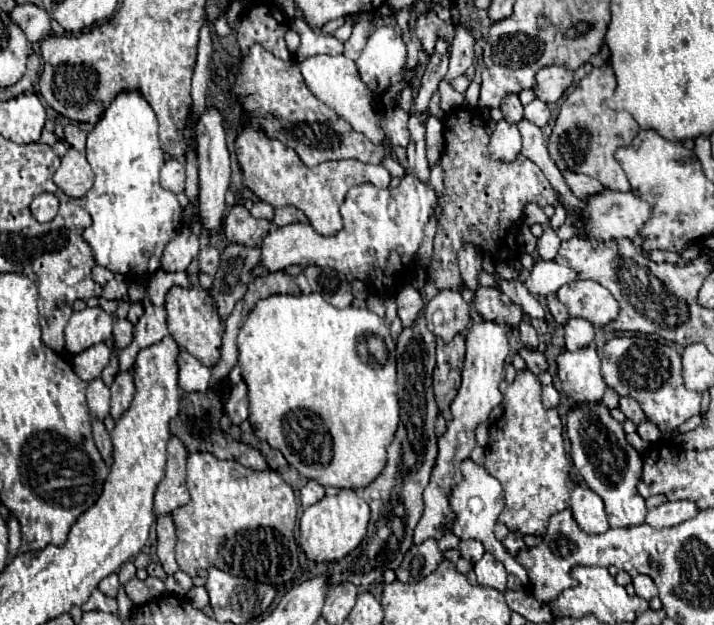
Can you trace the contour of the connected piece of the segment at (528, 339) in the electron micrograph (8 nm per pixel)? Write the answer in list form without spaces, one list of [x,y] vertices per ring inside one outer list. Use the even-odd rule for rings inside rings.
[[[522,315],[522,323],[518,325],[520,329],[520,341],[528,347],[528,349],[536,349],[538,347],[538,333],[532,325],[532,319],[528,315]]]

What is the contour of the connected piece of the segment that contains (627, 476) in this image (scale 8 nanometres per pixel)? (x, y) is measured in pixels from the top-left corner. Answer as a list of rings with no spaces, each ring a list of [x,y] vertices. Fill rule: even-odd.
[[[604,403],[572,407],[566,425],[572,443],[574,467],[582,473],[586,485],[604,501],[610,527],[642,525],[646,519],[646,505],[636,491],[642,471],[642,457],[632,445],[628,445],[622,425],[610,417]]]

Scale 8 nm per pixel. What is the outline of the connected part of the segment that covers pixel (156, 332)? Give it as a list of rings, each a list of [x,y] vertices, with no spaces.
[[[150,305],[144,315],[140,317],[140,321],[134,325],[134,339],[132,339],[132,349],[144,349],[152,343],[158,343],[162,337],[168,335],[168,327],[166,327],[166,311],[164,307],[156,307]]]

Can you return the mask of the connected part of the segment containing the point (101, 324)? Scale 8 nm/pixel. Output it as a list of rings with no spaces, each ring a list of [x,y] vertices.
[[[86,307],[84,311],[72,313],[68,325],[66,325],[66,349],[70,353],[82,353],[84,349],[108,341],[112,337],[112,315],[106,313],[102,307]]]

